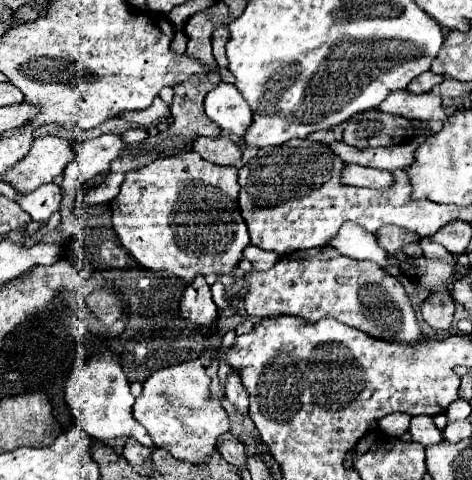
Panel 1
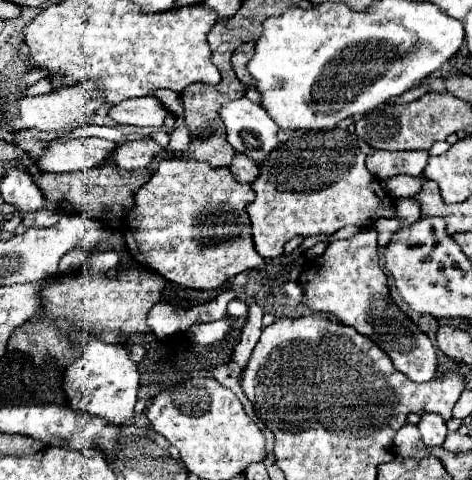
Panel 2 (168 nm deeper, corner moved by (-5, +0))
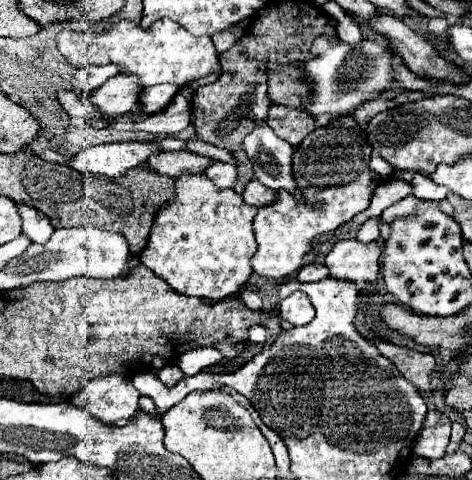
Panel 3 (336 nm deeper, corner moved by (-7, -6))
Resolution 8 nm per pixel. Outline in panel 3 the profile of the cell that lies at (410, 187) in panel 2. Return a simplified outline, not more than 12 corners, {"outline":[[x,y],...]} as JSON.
{"outline":[[415,173],[413,195],[443,201],[447,187],[433,183],[427,175]]}

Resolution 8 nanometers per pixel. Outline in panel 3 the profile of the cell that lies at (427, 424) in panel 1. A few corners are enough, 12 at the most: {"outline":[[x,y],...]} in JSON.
{"outline":[[451,423],[425,427],[413,443],[413,455],[439,459],[449,445]]}

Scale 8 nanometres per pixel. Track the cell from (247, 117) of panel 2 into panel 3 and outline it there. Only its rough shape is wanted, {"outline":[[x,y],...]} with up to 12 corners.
{"outline":[[265,123],[243,141],[255,177],[307,201],[293,177],[293,145]]}

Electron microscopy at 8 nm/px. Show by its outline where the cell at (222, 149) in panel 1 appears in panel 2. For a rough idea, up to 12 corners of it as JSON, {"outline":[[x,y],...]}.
{"outline":[[235,153],[229,165],[237,181],[255,181],[259,167],[253,159]]}

